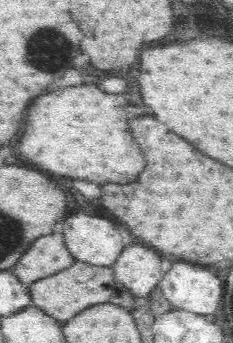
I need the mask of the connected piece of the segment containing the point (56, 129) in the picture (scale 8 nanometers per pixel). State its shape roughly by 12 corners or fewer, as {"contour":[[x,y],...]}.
{"contour":[[118,95],[32,103],[20,155],[40,171],[132,183],[146,167]]}

